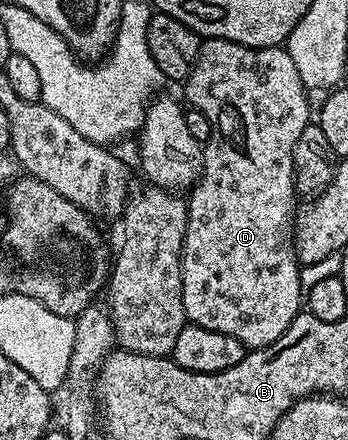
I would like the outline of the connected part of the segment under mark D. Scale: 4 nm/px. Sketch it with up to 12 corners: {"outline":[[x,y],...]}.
{"outline":[[201,40],[184,316],[245,350],[302,311],[287,48]]}

